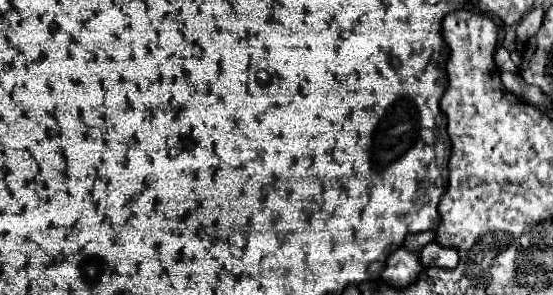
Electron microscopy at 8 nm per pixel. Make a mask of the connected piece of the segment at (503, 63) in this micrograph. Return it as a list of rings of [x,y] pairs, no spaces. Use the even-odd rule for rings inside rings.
[[[497,45],[495,49],[495,63],[501,71],[511,71],[511,73],[517,73],[517,67],[513,65],[511,57],[509,57],[509,51],[503,47],[503,45]]]

